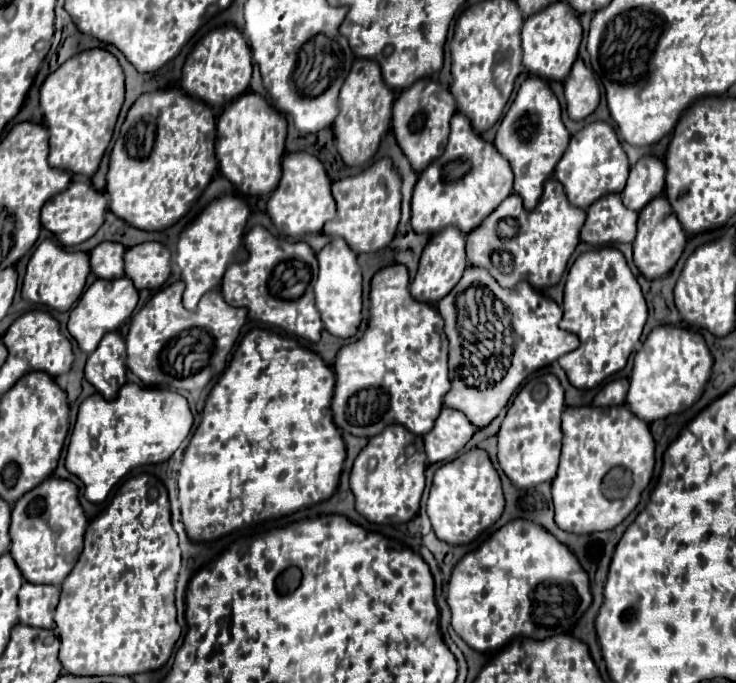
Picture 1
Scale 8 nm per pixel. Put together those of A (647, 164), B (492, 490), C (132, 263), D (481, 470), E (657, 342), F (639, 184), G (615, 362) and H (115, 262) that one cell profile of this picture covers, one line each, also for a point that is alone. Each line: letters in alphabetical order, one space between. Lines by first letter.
A F
B D
C
E
G
H

